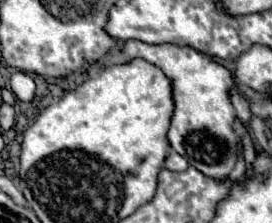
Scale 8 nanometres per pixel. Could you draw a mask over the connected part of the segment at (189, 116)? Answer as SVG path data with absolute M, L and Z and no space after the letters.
M125 41L123 53L127 55L127 61L141 57L153 63L171 79L175 109L167 133L169 145L181 157L185 157L189 165L197 167L207 177L225 179L237 161L237 153L241 151L241 141L235 137L231 123L235 117L239 117L245 125L249 125L253 117L249 103L235 91L231 73L211 61L207 55L201 55L191 47L179 47L171 43L149 45L143 41Z

